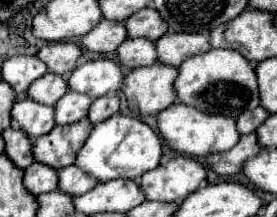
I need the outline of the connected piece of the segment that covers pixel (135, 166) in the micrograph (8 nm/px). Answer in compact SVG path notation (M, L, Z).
M116 114L94 126L86 144L76 156L76 166L96 176L100 182L108 182L112 178L136 180L144 172L154 170L160 164L160 158L162 158L162 136L134 116Z

